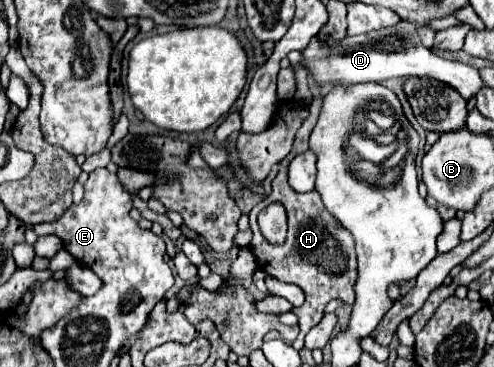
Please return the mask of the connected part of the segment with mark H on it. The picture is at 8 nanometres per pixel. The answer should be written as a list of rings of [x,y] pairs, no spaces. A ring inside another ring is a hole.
[[[284,159],[280,163],[280,173],[272,183],[270,195],[250,211],[250,229],[252,229],[250,249],[256,255],[260,269],[264,269],[268,275],[276,277],[278,281],[298,285],[306,295],[304,305],[296,307],[292,311],[298,315],[300,335],[290,345],[296,351],[300,351],[304,347],[304,335],[314,325],[320,323],[322,311],[328,305],[328,301],[340,299],[342,303],[352,305],[352,287],[356,283],[356,251],[354,251],[352,233],[342,229],[342,227],[336,227],[340,223],[326,211],[318,191],[310,191],[310,193],[300,195],[300,193],[294,193],[294,189],[290,189],[288,177],[286,177],[288,165],[290,165],[288,159]],[[270,203],[282,203],[286,209],[286,215],[288,215],[288,237],[282,243],[282,247],[272,247],[270,243],[266,243],[262,239],[262,233],[260,233],[258,223],[256,223],[258,213],[264,207],[268,207]]]

